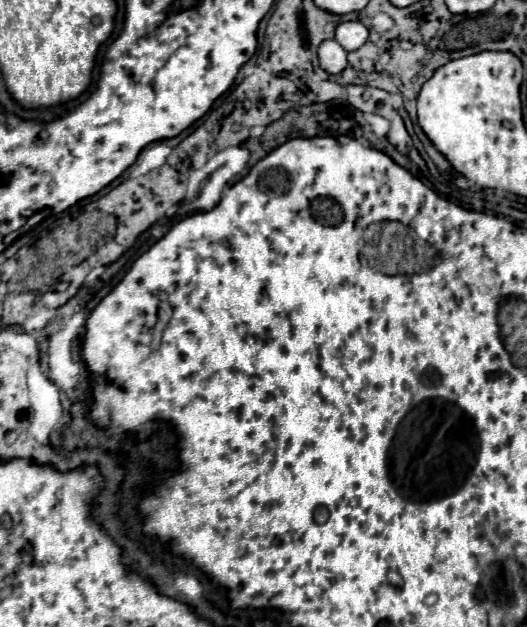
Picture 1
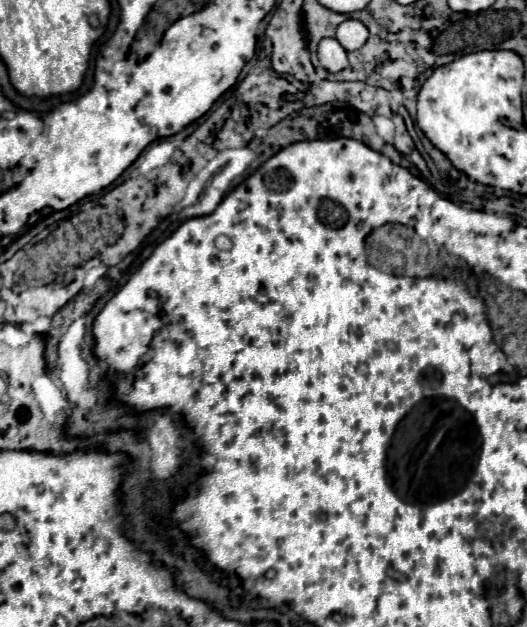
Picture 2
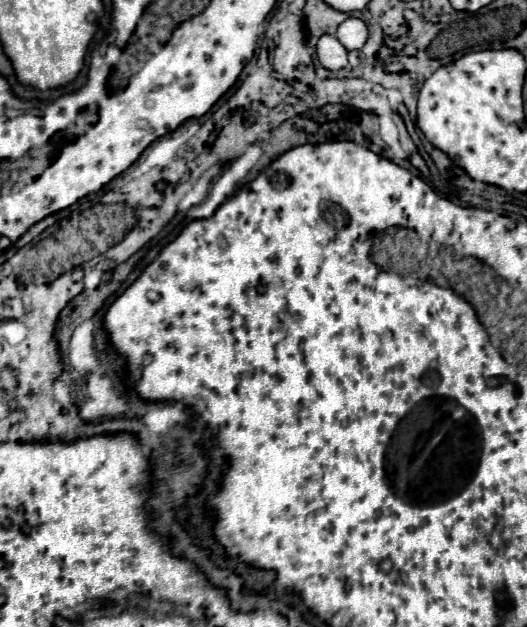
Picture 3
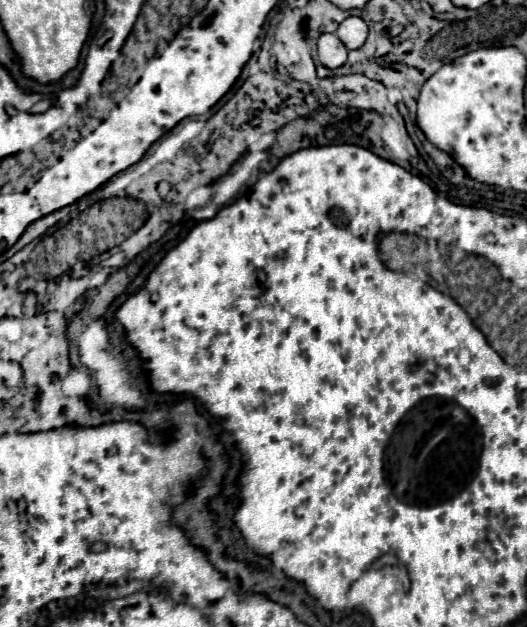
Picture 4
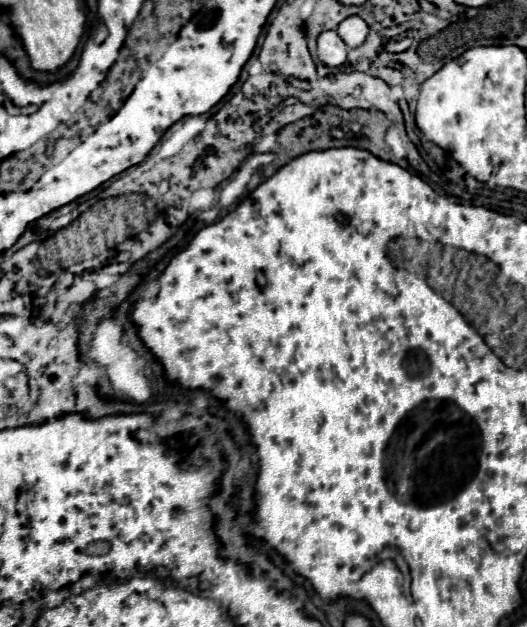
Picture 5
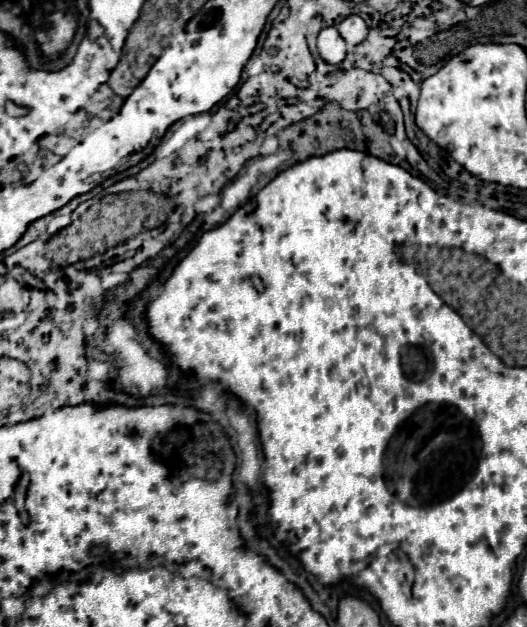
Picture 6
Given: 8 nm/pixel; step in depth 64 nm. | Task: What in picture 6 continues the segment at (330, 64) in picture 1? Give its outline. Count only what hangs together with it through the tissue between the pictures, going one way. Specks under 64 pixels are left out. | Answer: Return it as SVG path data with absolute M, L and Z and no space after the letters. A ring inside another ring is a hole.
M324 28L318 34L318 52L328 64L340 64L346 58L346 42L336 28Z

